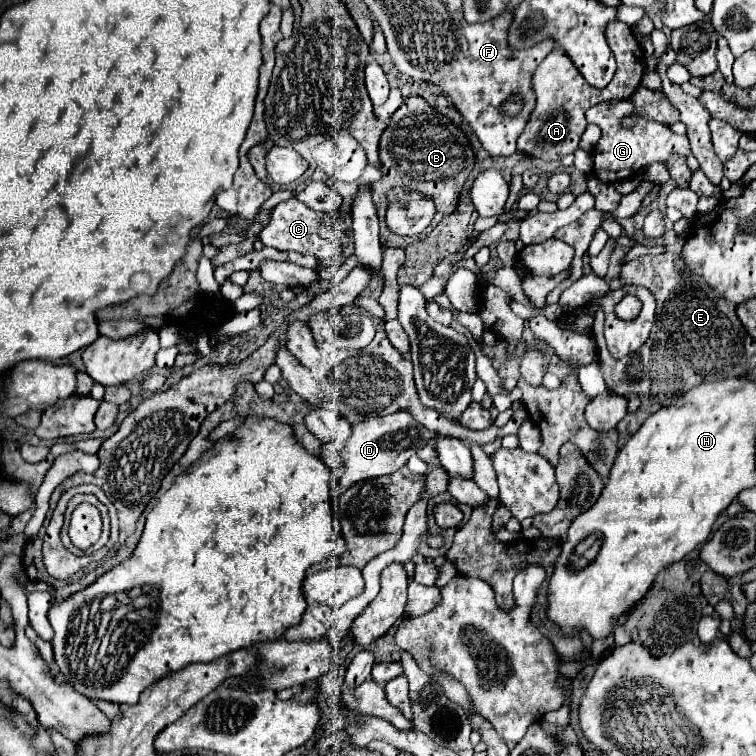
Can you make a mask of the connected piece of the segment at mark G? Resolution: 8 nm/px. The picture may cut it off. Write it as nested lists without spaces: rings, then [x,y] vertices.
[[[629,99],[603,102],[587,110],[587,122],[593,122],[601,128],[601,140],[597,142],[597,160],[593,170],[599,182],[611,184],[611,182],[625,180],[653,162],[665,162],[671,152],[681,152],[685,156],[689,154],[687,136],[673,134],[663,124],[657,124],[651,120],[639,120],[633,128],[623,128],[619,120],[621,116],[627,116],[631,110],[633,110],[633,103]]]

